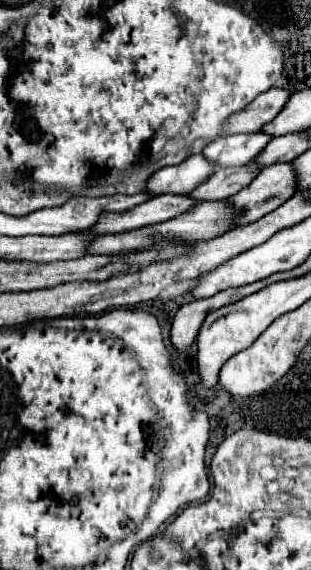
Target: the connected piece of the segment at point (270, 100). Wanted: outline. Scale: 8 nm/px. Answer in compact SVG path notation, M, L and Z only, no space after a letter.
M271 88L263 94L259 94L245 110L237 112L229 124L227 124L227 134L237 134L237 132L259 132L263 130L265 124L271 122L279 114L279 110L285 108L291 92L287 88Z

